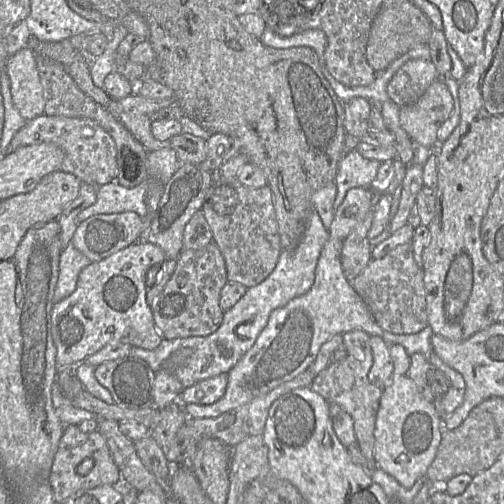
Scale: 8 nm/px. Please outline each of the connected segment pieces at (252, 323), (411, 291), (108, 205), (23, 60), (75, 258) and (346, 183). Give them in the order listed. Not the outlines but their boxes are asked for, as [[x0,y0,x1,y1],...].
[[130,210,328,389],[351,242,428,334],[78,180,147,223],[6,47,45,121],[53,242,91,304],[334,150,381,211]]

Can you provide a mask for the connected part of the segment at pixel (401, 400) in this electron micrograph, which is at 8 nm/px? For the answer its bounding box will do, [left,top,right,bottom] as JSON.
[375,344,443,488]

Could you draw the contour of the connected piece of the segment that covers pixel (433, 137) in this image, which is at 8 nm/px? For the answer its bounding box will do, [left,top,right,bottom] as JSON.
[399,77,452,148]

